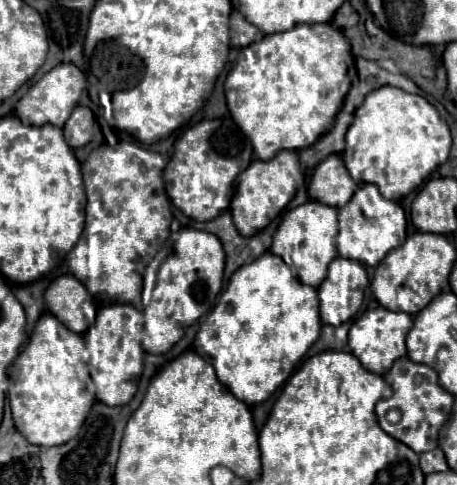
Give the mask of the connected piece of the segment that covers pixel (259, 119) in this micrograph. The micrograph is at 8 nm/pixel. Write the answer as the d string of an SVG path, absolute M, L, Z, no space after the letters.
M329 23L297 25L291 31L265 35L261 41L241 49L235 67L225 79L225 97L233 121L247 133L259 159L271 159L281 149L305 149L327 133L339 113L352 79L357 75L349 41Z

